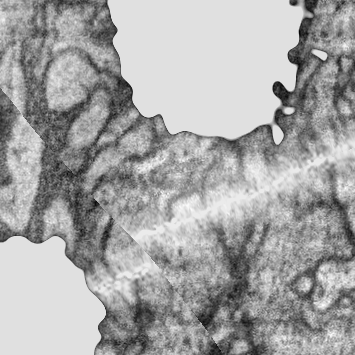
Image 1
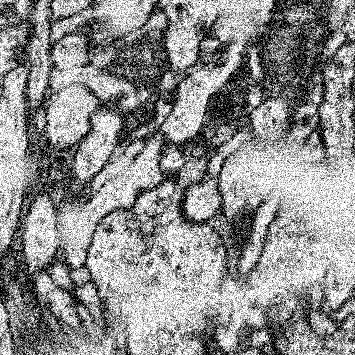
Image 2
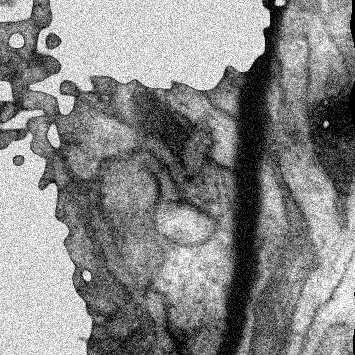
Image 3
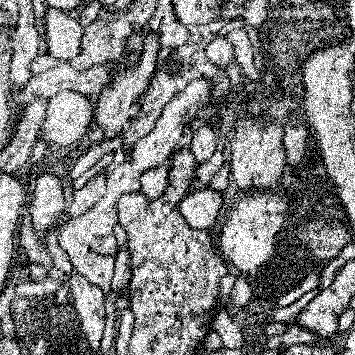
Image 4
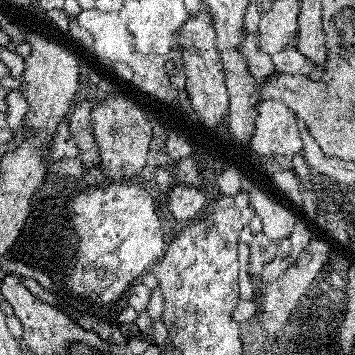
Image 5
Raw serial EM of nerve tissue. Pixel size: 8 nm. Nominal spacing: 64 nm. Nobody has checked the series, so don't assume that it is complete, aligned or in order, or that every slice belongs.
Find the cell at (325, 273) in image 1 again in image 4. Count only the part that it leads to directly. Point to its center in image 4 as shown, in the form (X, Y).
(322, 315)

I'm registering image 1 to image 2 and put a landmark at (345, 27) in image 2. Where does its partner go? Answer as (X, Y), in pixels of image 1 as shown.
(327, 36)

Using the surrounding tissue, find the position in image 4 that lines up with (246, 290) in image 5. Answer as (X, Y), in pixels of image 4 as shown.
(125, 287)

